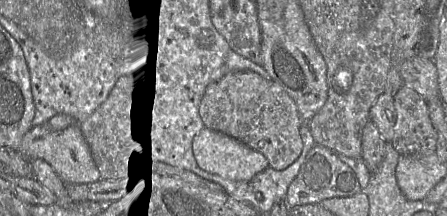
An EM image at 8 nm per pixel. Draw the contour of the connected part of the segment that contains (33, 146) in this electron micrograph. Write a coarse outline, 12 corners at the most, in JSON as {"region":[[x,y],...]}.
{"region":[[77,123],[32,126],[18,152],[66,184],[101,178]]}

